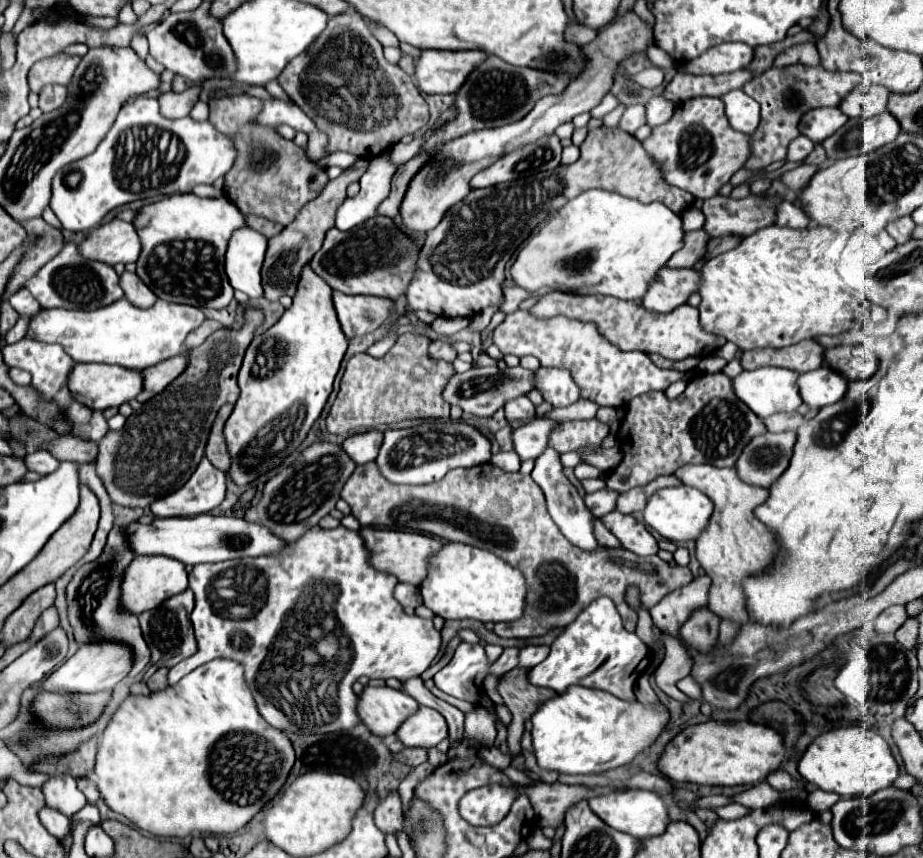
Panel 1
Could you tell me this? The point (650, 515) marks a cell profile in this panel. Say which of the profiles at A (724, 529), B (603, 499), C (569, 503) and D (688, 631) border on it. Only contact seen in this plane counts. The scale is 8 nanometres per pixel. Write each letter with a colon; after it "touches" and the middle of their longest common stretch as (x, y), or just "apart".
A: touches (709, 499)
B: apart
C: apart
D: apart

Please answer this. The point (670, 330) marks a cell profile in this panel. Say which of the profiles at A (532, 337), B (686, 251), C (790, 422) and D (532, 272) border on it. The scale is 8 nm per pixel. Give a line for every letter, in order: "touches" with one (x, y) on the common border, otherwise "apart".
A: touches (596, 328)
B: apart
C: apart
D: touches (557, 290)

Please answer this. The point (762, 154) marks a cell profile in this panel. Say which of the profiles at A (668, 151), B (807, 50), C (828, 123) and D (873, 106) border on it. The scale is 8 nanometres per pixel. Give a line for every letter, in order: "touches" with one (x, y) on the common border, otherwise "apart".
A: touches (750, 150)
B: touches (795, 64)
C: touches (813, 109)
D: touches (847, 94)

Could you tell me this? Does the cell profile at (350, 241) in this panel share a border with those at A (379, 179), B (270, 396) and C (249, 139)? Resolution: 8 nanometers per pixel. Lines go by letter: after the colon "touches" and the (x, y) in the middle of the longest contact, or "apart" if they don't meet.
A: touches (355, 226)
B: touches (320, 277)
C: apart

